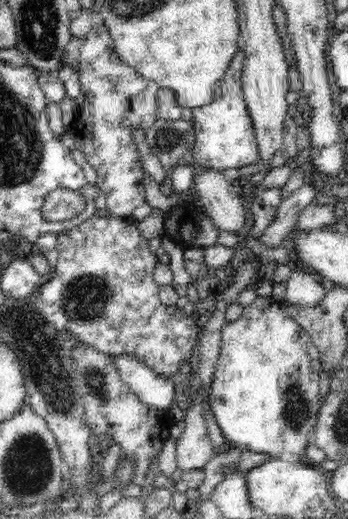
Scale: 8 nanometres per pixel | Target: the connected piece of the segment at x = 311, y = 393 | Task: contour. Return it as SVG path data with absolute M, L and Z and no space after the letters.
M259 297L247 306L239 319L225 322L221 330L221 351L216 361L208 402L222 434L243 451L267 454L270 458L291 453L300 458L308 448L307 435L314 431L321 407L320 353L311 336L273 298Z

